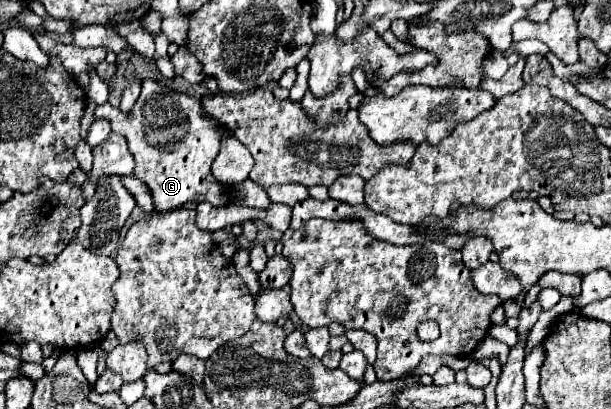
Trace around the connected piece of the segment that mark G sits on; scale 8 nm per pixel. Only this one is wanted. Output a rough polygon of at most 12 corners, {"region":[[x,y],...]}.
{"region":[[143,79],[129,113],[105,105],[155,211],[229,203],[221,147],[197,97]]}

